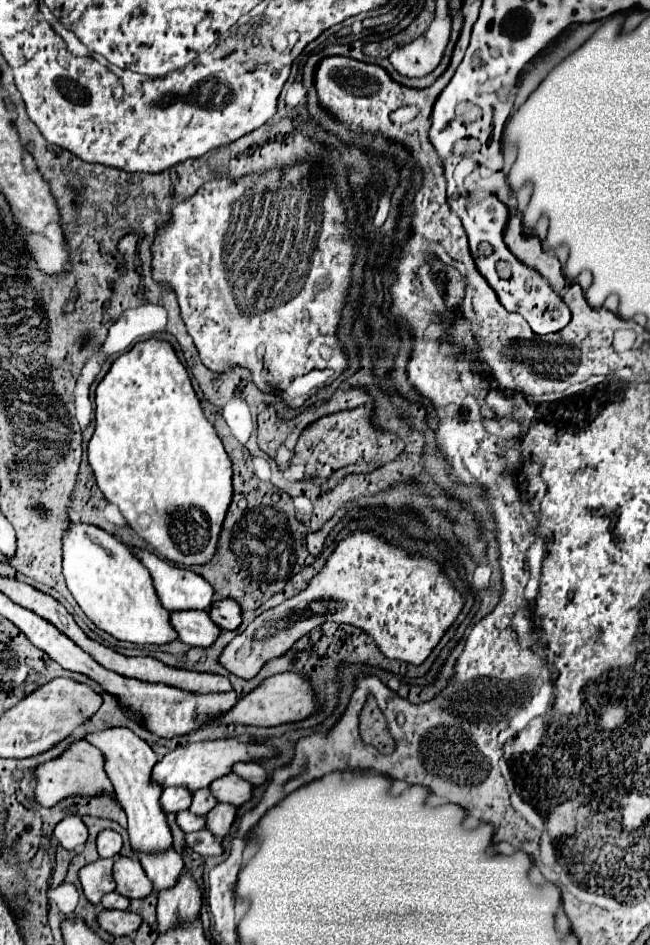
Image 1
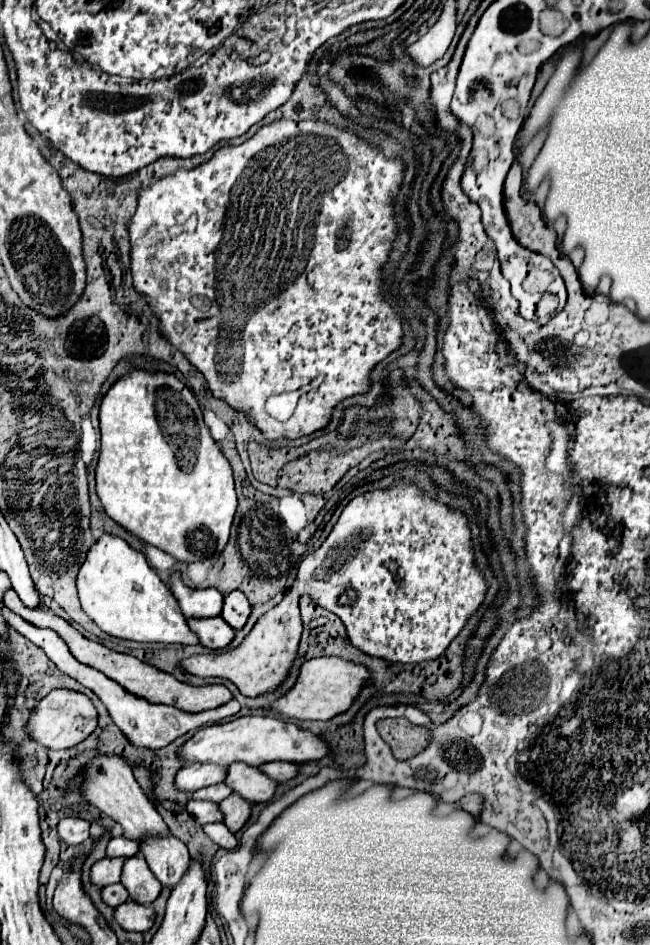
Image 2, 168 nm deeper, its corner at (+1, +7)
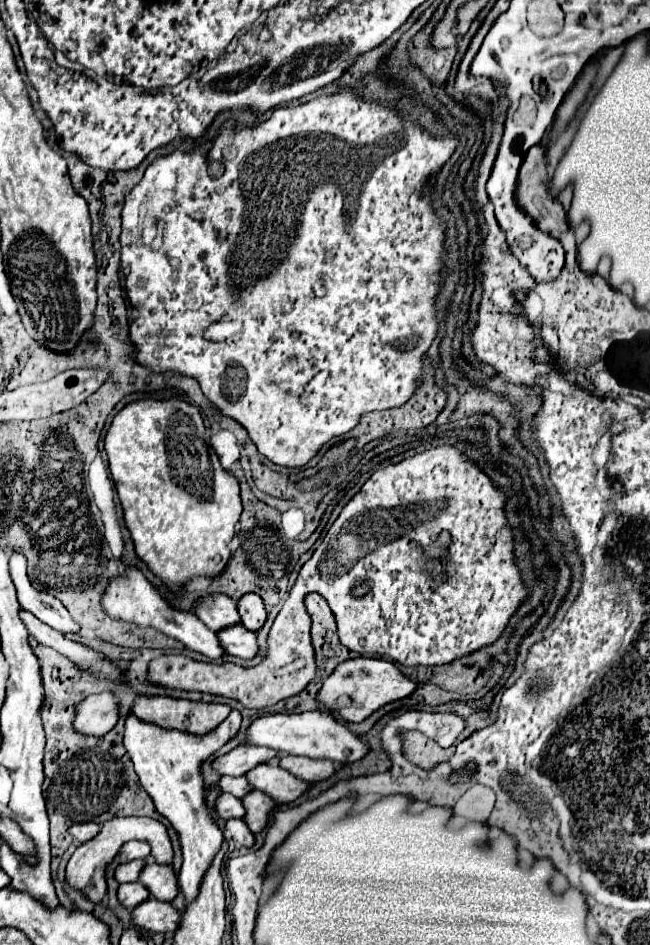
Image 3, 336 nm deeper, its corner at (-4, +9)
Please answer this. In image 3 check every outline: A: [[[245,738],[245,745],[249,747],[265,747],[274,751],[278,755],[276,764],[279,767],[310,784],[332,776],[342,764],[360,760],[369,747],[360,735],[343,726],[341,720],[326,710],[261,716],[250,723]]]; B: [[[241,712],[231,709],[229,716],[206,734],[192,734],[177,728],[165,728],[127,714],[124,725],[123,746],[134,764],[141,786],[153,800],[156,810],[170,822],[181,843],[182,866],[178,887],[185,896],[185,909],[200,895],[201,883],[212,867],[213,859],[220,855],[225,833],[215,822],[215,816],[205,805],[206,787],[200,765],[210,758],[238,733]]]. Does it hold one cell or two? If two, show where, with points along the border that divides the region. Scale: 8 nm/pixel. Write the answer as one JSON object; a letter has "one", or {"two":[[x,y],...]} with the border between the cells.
{"A":{"two":[[278,758],[284,754],[303,755],[313,759],[330,759],[337,766]]},"B":"one"}

